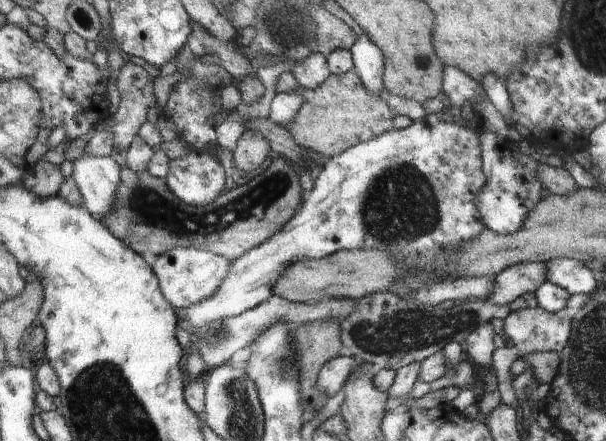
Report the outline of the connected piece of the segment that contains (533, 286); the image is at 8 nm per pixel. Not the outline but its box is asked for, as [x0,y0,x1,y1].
[484,262,548,306]

